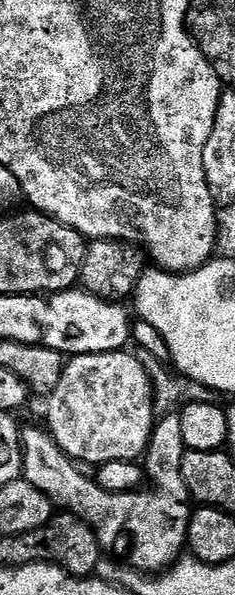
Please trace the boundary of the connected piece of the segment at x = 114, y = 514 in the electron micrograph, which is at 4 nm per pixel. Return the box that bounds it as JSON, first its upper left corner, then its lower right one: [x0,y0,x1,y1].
[22,413,193,573]

